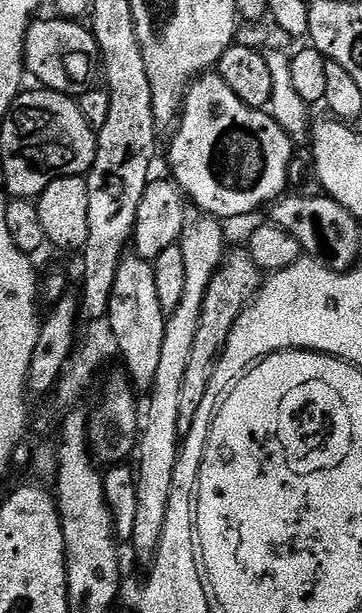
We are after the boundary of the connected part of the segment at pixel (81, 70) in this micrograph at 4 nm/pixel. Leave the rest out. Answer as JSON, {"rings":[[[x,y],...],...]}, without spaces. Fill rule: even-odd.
{"rings":[[[36,18],[27,31],[27,40],[23,50],[23,61],[28,76],[40,79],[48,91],[62,95],[78,97],[92,86],[91,83],[101,71],[97,41],[82,22],[70,18]],[[83,24],[83,27],[82,25]]]}

